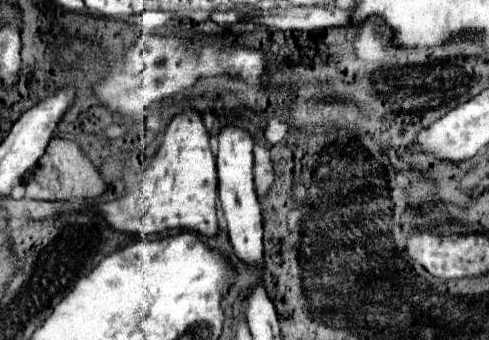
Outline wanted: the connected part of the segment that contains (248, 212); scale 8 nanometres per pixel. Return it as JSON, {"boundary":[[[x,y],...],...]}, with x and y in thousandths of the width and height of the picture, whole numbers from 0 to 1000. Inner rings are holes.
{"boundary":[[[481,371],[456,376],[444,412],[448,412],[448,459],[444,459],[448,588],[464,647],[472,724],[493,771],[509,776],[517,794],[538,788],[538,635],[517,553],[517,412],[501,382]]]}

